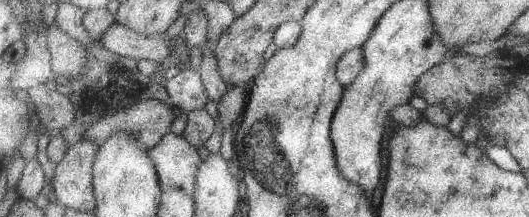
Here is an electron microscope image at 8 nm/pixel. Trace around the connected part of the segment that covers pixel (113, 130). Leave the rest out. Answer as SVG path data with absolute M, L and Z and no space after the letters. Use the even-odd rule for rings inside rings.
M155 99L142 100L133 106L120 109L116 113L101 117L100 121L92 124L81 136L81 140L92 140L98 147L102 147L115 134L124 130L132 132L138 143L150 151L156 147L167 133L171 132L171 125L175 123L174 109L172 105L166 105L164 102Z

